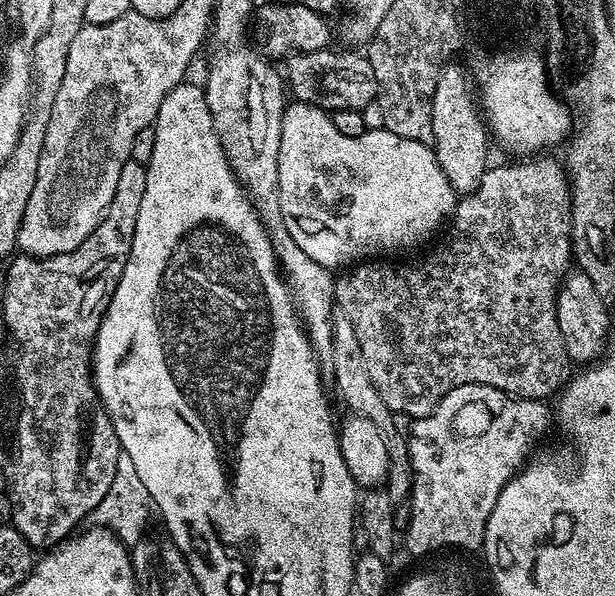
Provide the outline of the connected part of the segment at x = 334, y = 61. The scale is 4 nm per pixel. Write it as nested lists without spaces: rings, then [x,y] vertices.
[[[327,49],[316,52],[298,51],[287,56],[288,64],[282,67],[287,90],[293,100],[301,103],[315,103],[331,113],[338,109],[363,111],[366,105],[377,102],[380,86],[374,77],[367,54],[355,55],[355,50],[334,51]]]

